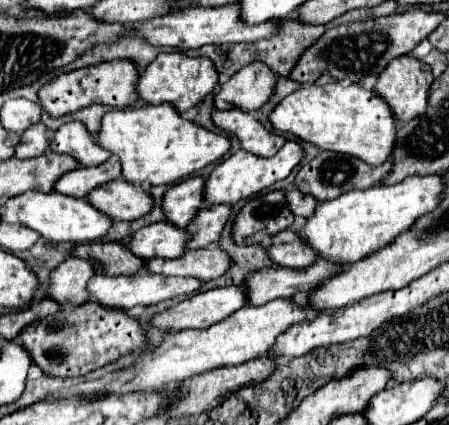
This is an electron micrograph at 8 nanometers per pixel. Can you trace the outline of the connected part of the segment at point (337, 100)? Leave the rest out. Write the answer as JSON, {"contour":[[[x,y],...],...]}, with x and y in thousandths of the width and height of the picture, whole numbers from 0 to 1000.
{"contour":[[[742,191],[724,205],[675,200],[639,224],[599,271],[599,289],[617,313],[648,313],[670,332],[688,332],[715,355],[786,365],[822,388],[857,384],[880,341],[880,275],[853,233],[795,195]]]}

